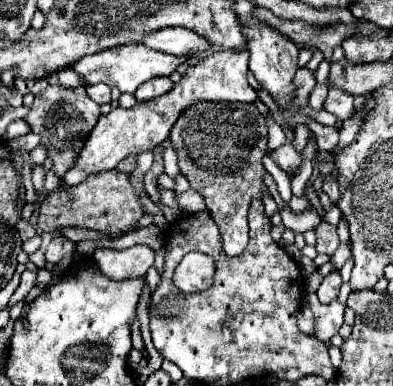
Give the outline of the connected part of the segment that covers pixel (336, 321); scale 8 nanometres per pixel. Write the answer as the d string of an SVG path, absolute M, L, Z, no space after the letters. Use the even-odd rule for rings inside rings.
M306 294L304 306L314 312L314 336L322 342L330 342L330 338L336 336L344 324L344 306L338 300L320 306L316 294Z

